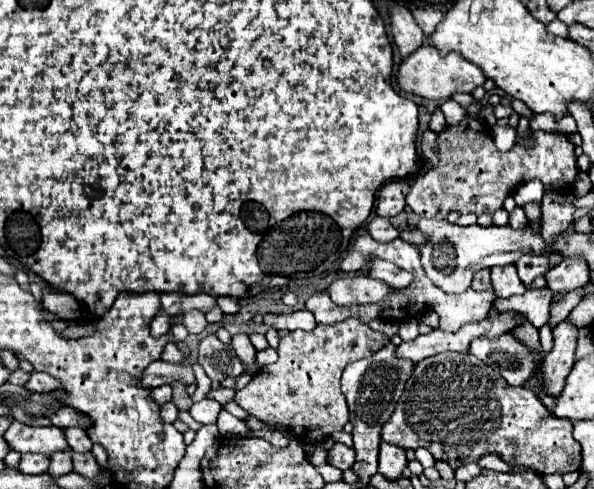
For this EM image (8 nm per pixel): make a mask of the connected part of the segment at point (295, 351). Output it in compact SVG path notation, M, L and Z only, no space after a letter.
M356 317L336 325L316 325L314 331L290 331L280 339L278 361L262 367L252 381L238 391L238 405L250 415L272 425L286 425L302 443L320 443L332 431L348 423L346 399L340 391L340 375L352 361L372 357L390 339Z

